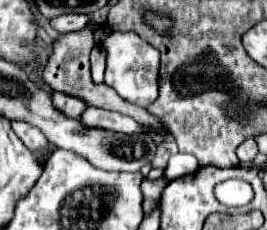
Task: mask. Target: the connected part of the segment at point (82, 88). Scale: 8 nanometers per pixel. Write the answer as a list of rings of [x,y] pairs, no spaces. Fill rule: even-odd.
[[[88,24],[86,28],[82,28],[78,32],[64,34],[62,38],[53,41],[52,55],[48,59],[46,68],[44,68],[44,82],[48,84],[52,92],[66,92],[70,96],[78,96],[78,98],[90,102],[90,106],[98,106],[98,108],[126,114],[126,116],[138,120],[138,124],[146,124],[146,128],[164,128],[166,130],[166,126],[156,116],[150,116],[144,108],[126,102],[110,86],[92,82],[92,78],[90,78],[90,50],[94,48],[94,32],[96,32],[96,28]]]

